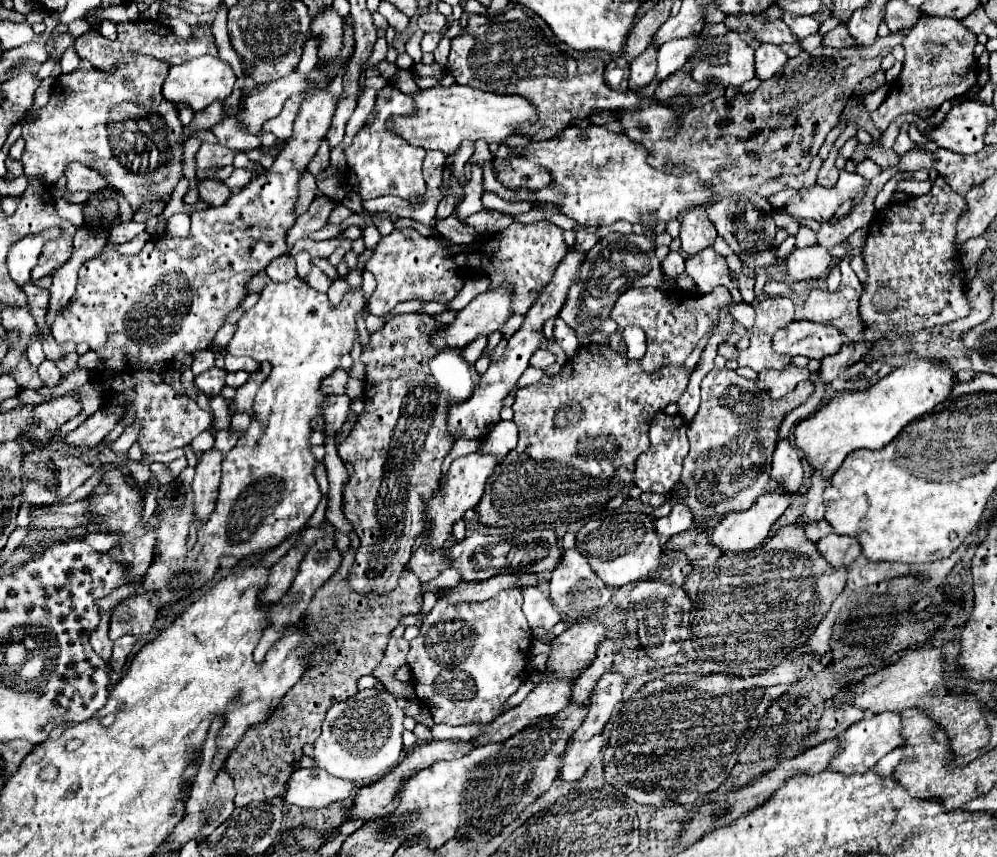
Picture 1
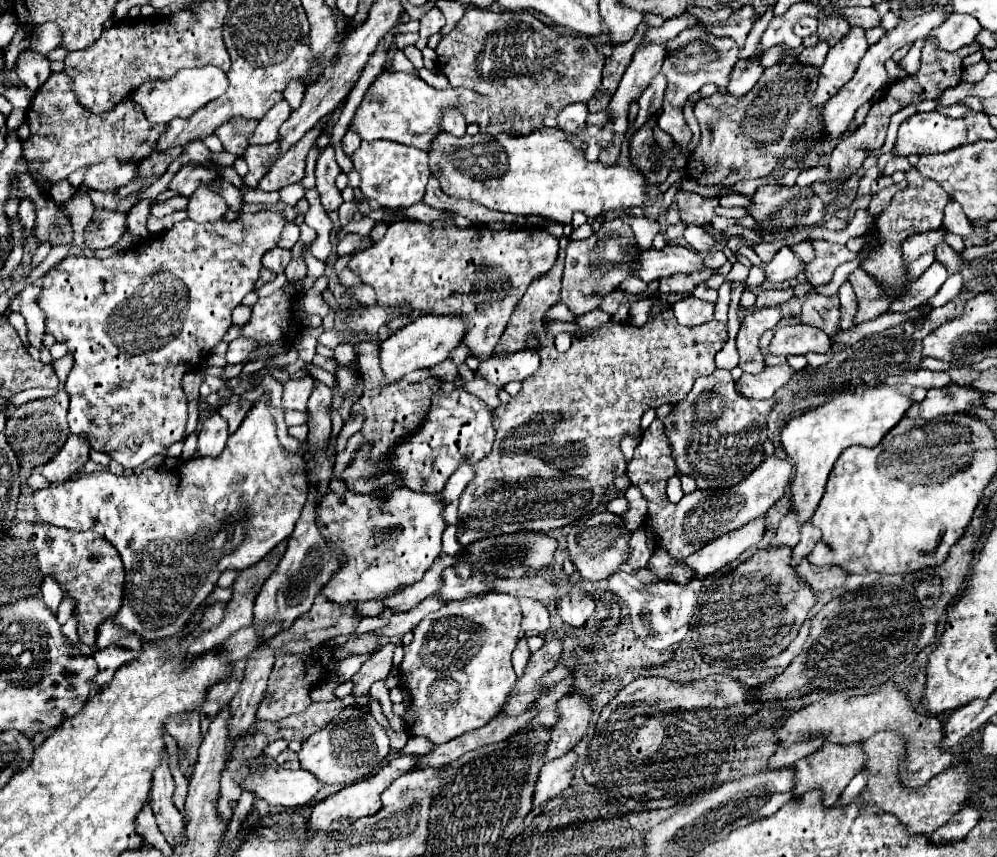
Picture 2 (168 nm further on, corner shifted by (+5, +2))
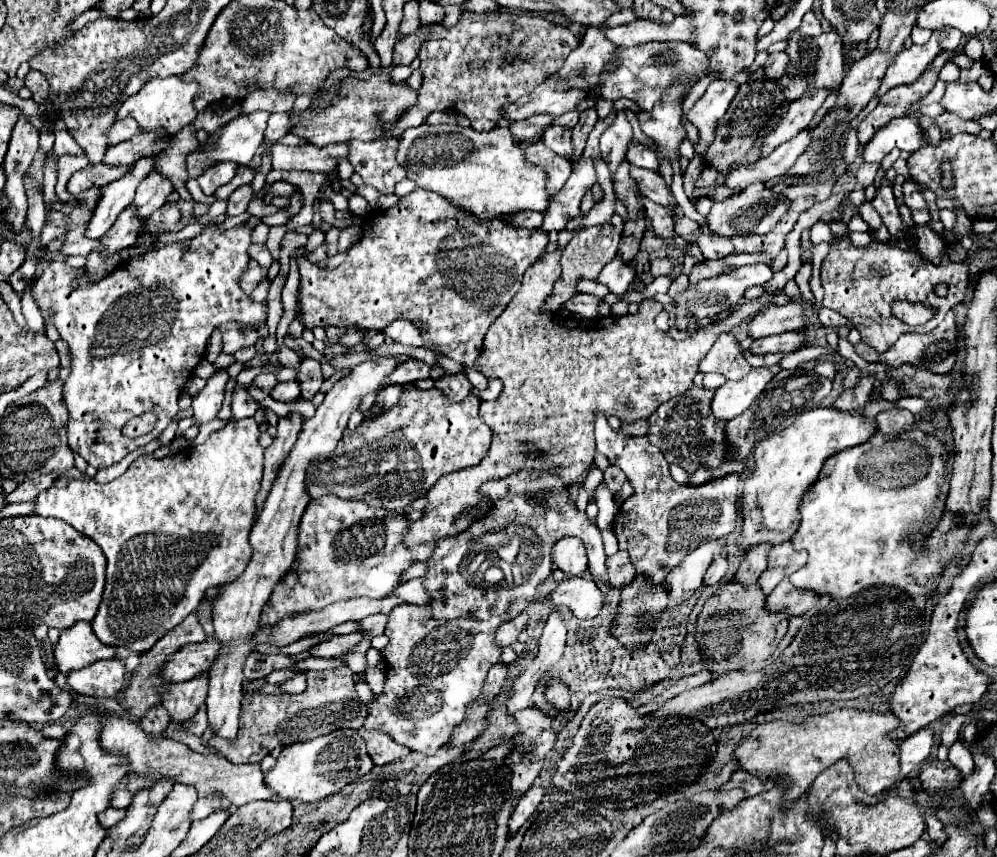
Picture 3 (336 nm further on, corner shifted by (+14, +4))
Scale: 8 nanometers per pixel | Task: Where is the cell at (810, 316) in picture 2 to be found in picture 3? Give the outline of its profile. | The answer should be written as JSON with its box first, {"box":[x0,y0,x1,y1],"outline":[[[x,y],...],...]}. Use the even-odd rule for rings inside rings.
{"box":[748,301,804,339],"outline":[[[790,301],[786,305],[766,303],[750,321],[748,335],[752,339],[758,339],[786,331],[796,331],[802,329],[802,325],[804,325],[804,309],[800,303],[796,301]]]}

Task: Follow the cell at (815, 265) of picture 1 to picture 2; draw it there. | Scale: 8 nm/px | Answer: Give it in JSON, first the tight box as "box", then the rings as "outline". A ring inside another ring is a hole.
{"box":[740,245,805,283],"outline":[[[742,245],[740,246],[740,253],[750,259],[753,264],[758,265],[762,271],[765,271],[765,277],[769,281],[775,281],[775,283],[793,281],[803,271],[803,267],[805,267],[803,259],[787,245],[777,251],[777,255],[773,257],[771,263],[762,262],[751,248]]]}

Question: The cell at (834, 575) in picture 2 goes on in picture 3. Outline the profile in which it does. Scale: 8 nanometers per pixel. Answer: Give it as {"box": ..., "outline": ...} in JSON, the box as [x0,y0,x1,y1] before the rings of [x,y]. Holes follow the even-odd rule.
{"box":[766,579,831,617],"outline":[[[784,579],[768,597],[766,597],[766,609],[770,613],[780,613],[780,611],[788,611],[790,617],[798,617],[798,615],[806,615],[812,609],[825,609],[831,601],[828,595],[808,595],[806,591],[798,591],[794,589],[794,585],[790,585],[788,579]]]}

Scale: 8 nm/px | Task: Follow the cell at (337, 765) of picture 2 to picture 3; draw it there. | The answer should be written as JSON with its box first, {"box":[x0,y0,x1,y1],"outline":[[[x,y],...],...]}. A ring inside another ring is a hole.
{"box":[264,729,374,803],"outline":[[[338,729],[330,735],[284,747],[276,759],[276,765],[264,773],[264,783],[268,783],[280,799],[312,803],[338,793],[344,785],[362,777],[372,767],[374,763],[366,751],[364,739],[352,729]]]}

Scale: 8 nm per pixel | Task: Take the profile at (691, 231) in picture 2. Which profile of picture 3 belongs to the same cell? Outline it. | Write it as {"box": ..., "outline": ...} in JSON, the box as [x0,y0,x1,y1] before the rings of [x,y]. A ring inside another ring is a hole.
{"box":[696,231,736,259],"outline":[[[704,231],[696,239],[696,243],[700,245],[706,259],[722,259],[722,257],[728,257],[728,255],[736,253],[734,243],[728,237],[716,237],[710,231]]]}

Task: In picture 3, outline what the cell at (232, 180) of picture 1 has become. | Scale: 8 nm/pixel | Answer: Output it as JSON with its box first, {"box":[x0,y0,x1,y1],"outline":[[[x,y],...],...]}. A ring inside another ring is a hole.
{"box":[96,207,144,255],"outline":[[[126,207],[122,215],[116,219],[116,223],[110,227],[108,235],[100,237],[100,247],[96,247],[102,255],[114,255],[126,247],[132,247],[136,243],[136,235],[142,227],[144,219],[136,217],[134,207]]]}

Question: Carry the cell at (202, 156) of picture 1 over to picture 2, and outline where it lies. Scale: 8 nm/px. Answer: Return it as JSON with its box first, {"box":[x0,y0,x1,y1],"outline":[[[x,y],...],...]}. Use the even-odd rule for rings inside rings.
{"box":[169,163,215,195],"outline":[[[185,163],[177,171],[173,181],[169,183],[169,189],[183,193],[183,195],[191,195],[201,183],[209,183],[213,179],[215,179],[213,167],[205,167],[205,165],[199,165],[199,163]]]}

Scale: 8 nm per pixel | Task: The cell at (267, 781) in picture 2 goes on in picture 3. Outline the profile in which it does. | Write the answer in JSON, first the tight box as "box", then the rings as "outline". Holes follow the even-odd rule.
{"box":[100,715,274,807],"outline":[[[102,715],[100,717],[102,731],[100,731],[100,747],[112,755],[120,755],[128,759],[128,775],[124,777],[124,787],[130,793],[138,793],[142,789],[154,787],[154,783],[162,779],[172,779],[176,783],[194,785],[198,795],[208,795],[208,791],[220,791],[220,795],[228,797],[234,807],[246,805],[256,799],[272,799],[274,793],[264,783],[264,771],[258,763],[236,765],[230,763],[226,757],[216,755],[200,755],[186,745],[172,741],[172,739],[152,739],[144,733],[140,723],[134,723],[120,715]]]}

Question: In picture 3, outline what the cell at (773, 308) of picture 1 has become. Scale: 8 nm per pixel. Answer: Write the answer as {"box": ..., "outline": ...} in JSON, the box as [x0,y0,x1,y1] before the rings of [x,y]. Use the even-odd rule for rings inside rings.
{"box":[700,333,750,379],"outline":[[[730,333],[721,334],[708,355],[700,361],[702,373],[722,373],[726,379],[742,379],[750,373],[750,365],[744,359],[740,345],[735,338],[730,338]]]}

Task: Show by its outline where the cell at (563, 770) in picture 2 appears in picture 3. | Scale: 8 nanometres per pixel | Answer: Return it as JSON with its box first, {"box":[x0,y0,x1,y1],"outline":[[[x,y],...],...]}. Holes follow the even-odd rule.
{"box":[508,785,544,837],"outline":[[[534,785],[518,803],[516,803],[516,809],[514,813],[510,815],[510,821],[508,821],[508,837],[514,837],[518,833],[518,829],[530,819],[530,815],[536,811],[536,807],[540,805],[542,801],[542,795],[544,795],[544,789],[540,789],[538,785]]]}

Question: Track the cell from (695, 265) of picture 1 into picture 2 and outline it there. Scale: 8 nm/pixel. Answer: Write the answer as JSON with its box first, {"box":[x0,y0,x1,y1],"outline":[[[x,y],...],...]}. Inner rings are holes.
{"box":[635,245,703,283],"outline":[[[667,245],[663,249],[647,249],[641,253],[641,269],[635,277],[651,283],[661,277],[671,277],[677,273],[691,275],[693,271],[703,271],[701,253],[695,253],[683,245]]]}

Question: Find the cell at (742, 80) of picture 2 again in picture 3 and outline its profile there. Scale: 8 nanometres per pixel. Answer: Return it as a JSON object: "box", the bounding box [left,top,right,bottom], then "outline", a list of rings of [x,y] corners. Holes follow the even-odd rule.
{"box":[688,81,736,157],"outline":[[[712,81],[706,93],[696,101],[696,105],[688,111],[688,121],[698,129],[698,143],[694,145],[700,157],[706,155],[706,149],[714,141],[714,131],[718,119],[726,113],[730,99],[736,95],[736,85],[732,81]]]}

